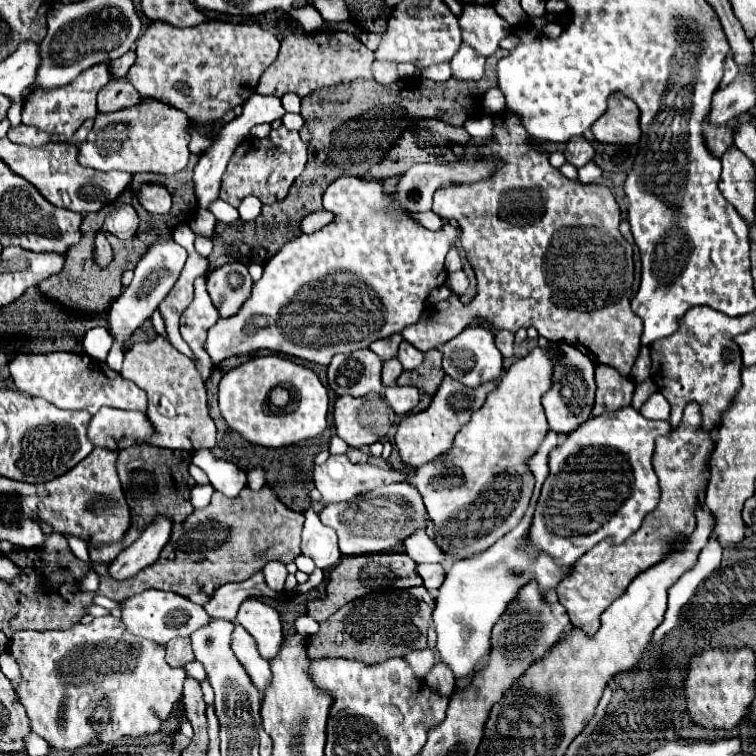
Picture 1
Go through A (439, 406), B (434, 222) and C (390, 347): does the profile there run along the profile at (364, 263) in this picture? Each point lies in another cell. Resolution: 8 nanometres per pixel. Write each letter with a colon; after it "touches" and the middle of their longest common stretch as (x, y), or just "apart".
A: apart
B: touches (422, 224)
C: touches (384, 338)

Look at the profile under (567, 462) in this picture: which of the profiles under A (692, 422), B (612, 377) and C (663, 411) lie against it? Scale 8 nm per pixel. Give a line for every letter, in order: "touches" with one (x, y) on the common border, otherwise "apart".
A: touches (645, 515)
B: touches (611, 411)
C: touches (650, 418)

